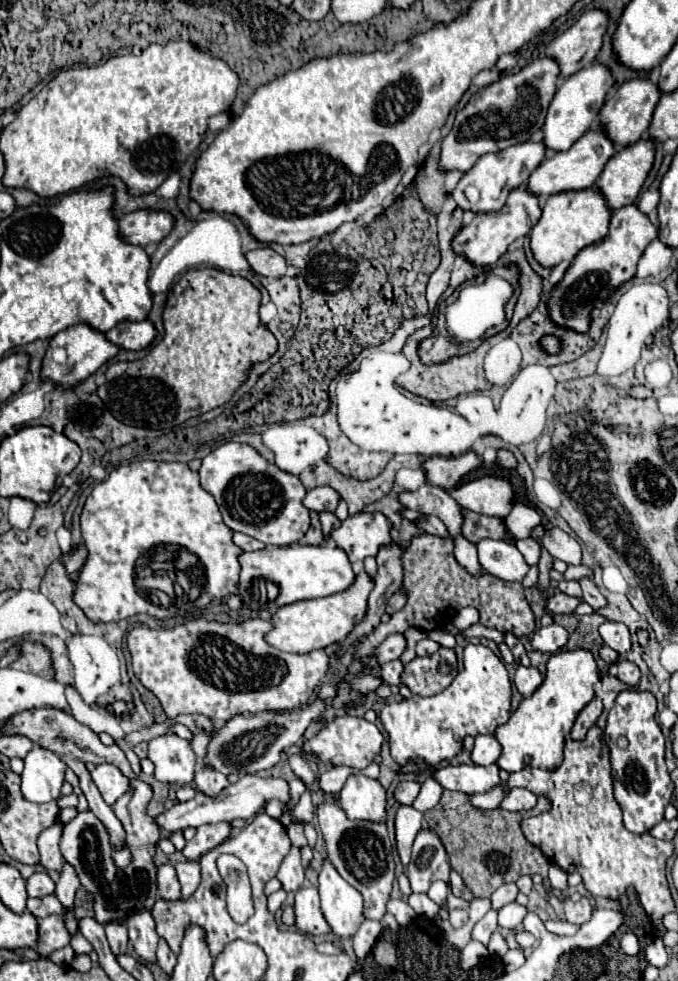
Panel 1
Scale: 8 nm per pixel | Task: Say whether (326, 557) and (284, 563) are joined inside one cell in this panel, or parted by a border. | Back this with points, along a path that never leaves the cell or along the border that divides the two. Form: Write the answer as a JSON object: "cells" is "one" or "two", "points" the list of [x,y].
{"cells":"one","points":[[305,556]]}

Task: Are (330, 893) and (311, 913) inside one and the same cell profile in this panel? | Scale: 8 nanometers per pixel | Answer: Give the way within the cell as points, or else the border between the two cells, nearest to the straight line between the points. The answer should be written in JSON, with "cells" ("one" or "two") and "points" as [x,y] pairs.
{"cells":"two","points":[[318,888],[318,893],[320,896],[320,907],[323,911],[323,914],[325,915],[325,918],[327,919],[327,922],[331,925],[331,935]]}

